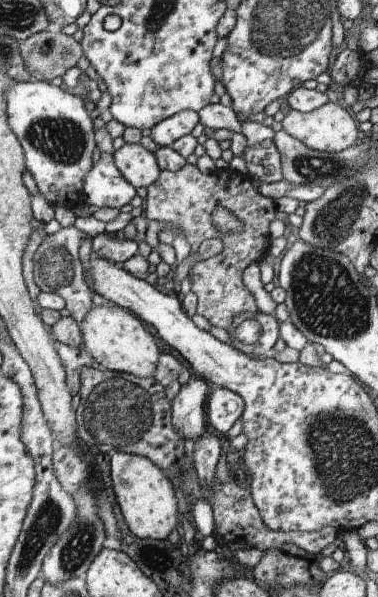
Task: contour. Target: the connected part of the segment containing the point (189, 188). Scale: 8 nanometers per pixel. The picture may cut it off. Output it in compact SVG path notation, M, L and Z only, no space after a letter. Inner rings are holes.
M186 164L181 167L177 172L171 172L163 170L160 173L160 178L157 179L156 183L147 188L147 207L145 207L145 213L149 221L167 221L169 223L175 223L177 227L183 229L183 233L187 238L188 244L191 246L191 261L193 264L189 271L189 279L191 281L191 292L195 293L198 299L198 305L196 313L205 317L211 326L218 326L228 330L229 325L233 322L234 318L241 313L248 313L253 311L253 314L259 310L256 305L256 299L249 292L249 289L244 285L244 272L252 266L253 263L257 263L261 259L261 255L267 251L269 247L269 223L275 219L275 203L273 199L267 199L267 196L261 195L250 178L246 175L227 168L226 170L217 170L214 173L201 173L195 165ZM217 207L223 207L231 211L239 221L241 221L241 231L237 234L233 233L222 233L213 225L213 211ZM218 238L223 241L223 251L215 257L210 259L194 262L194 255L197 253L201 243L207 239Z

